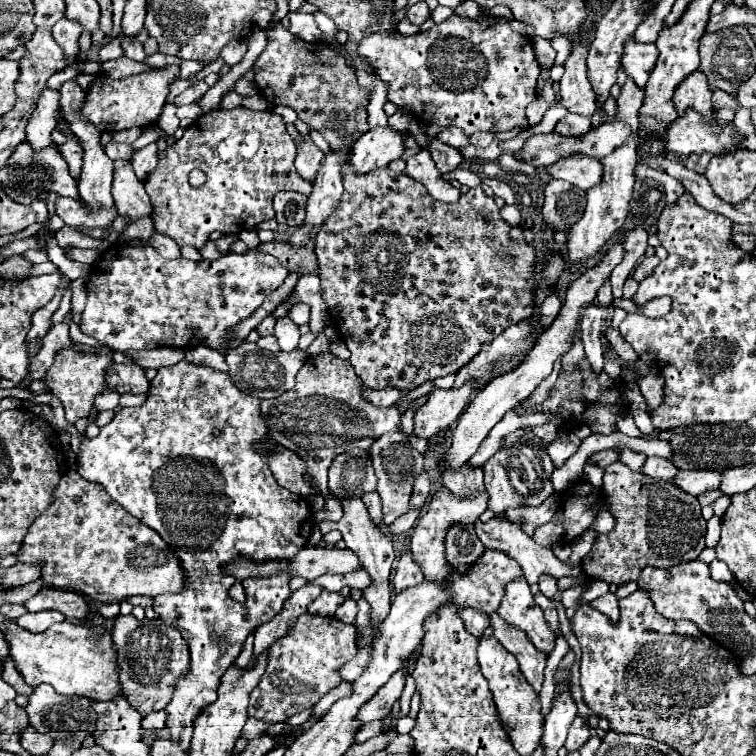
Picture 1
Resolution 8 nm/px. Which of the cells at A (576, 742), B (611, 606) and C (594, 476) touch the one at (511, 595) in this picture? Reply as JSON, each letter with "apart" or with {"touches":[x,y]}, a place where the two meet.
{"A":"apart","B":"apart","C":"apart"}

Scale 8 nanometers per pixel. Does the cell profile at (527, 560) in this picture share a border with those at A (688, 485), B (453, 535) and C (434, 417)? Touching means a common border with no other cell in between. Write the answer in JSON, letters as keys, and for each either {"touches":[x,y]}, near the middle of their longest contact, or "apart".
{"A":"apart","B":{"touches":[477,536]},"C":"apart"}

